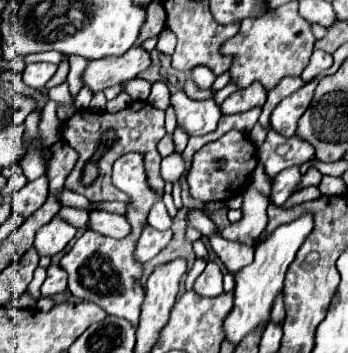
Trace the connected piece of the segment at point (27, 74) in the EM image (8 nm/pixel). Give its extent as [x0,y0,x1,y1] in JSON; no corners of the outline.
[24,62,58,88]

